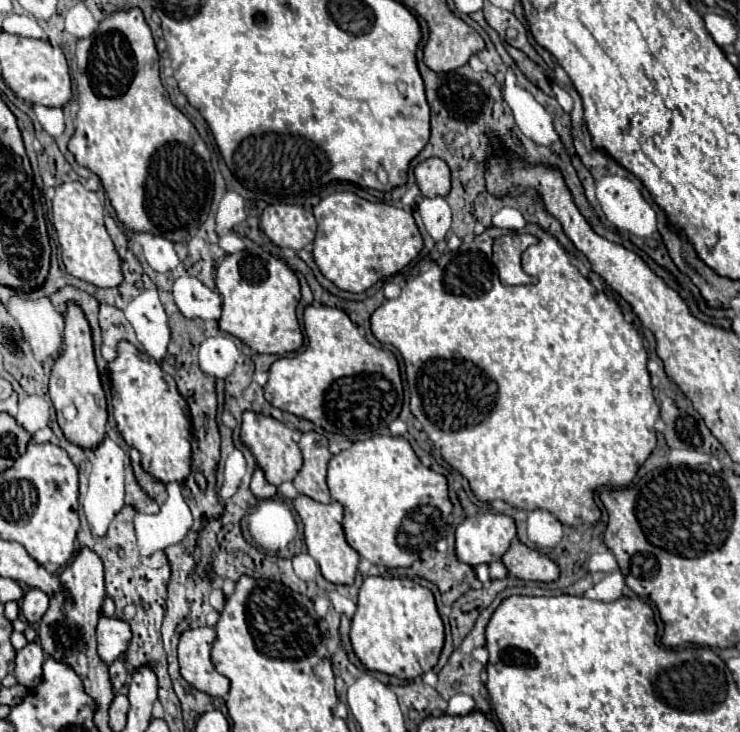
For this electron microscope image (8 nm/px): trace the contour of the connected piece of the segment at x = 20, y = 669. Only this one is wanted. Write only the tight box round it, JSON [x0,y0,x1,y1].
[15,642,45,688]

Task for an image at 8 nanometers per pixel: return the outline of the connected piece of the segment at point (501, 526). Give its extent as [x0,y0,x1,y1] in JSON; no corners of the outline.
[455,514,517,566]

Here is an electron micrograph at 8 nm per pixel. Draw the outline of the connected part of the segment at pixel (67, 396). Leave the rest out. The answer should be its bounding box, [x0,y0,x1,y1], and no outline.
[49,302,107,448]

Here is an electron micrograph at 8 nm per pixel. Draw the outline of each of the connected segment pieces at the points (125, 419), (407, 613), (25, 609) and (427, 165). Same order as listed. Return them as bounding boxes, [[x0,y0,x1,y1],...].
[[109,342,191,484],[351,578,445,680],[21,588,49,624],[415,158,451,198]]

